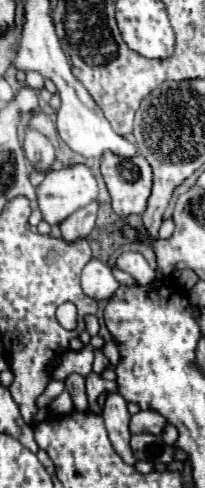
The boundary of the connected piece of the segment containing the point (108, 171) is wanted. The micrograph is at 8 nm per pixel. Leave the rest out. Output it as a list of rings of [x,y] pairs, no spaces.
[[[108,153],[102,157],[102,177],[112,197],[112,209],[120,217],[142,215],[152,193],[152,169],[148,161],[138,155],[128,161]]]

